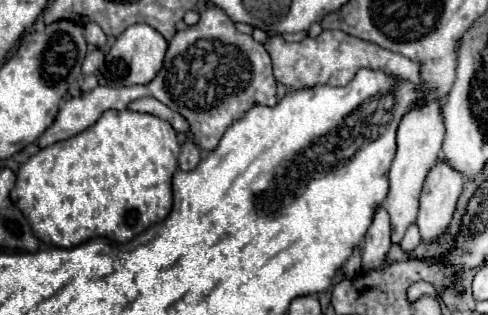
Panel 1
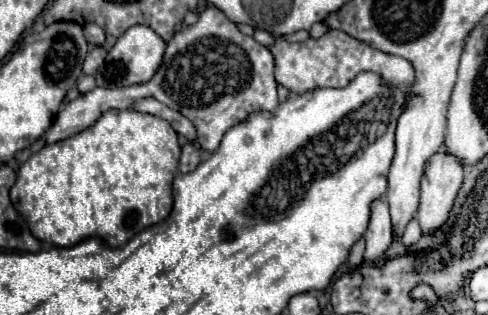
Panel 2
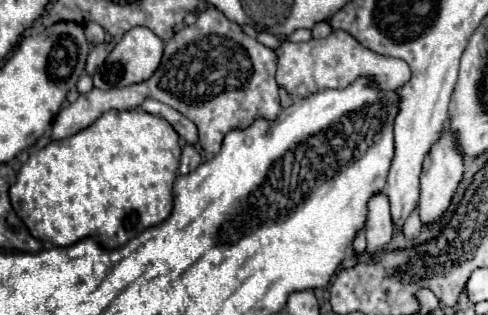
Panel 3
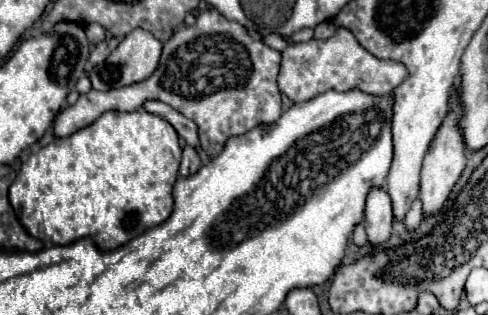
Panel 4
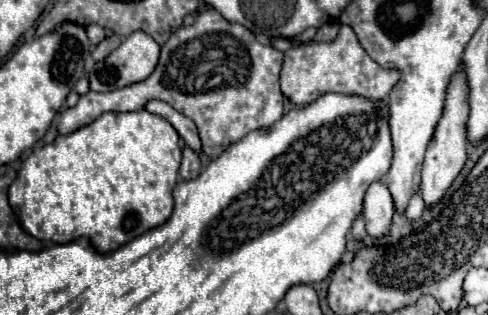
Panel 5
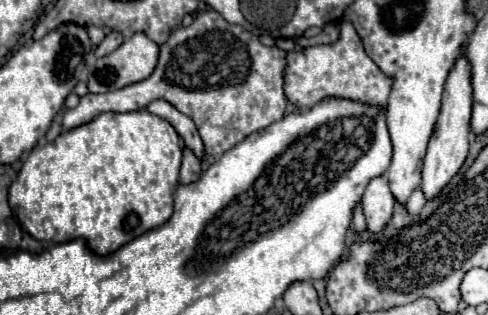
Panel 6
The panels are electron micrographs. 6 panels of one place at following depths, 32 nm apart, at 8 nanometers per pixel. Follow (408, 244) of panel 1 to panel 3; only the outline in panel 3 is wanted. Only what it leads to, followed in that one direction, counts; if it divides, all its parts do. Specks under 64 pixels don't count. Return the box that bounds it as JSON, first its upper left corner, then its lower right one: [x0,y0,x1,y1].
[404,210,422,240]

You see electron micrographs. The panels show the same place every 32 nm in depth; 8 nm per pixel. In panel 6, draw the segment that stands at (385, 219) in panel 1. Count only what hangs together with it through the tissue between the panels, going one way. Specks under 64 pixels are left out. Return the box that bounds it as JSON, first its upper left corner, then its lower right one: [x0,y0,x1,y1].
[362,176,394,234]

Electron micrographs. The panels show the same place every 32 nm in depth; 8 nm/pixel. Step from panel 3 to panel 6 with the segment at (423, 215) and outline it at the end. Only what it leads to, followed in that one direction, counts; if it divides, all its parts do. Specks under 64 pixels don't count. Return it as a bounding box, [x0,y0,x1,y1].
[422,56,472,200]

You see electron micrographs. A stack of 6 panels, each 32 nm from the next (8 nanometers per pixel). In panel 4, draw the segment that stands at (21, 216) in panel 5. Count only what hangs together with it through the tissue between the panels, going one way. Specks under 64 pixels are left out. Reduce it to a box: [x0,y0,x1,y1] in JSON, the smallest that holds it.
[10,108,182,250]

